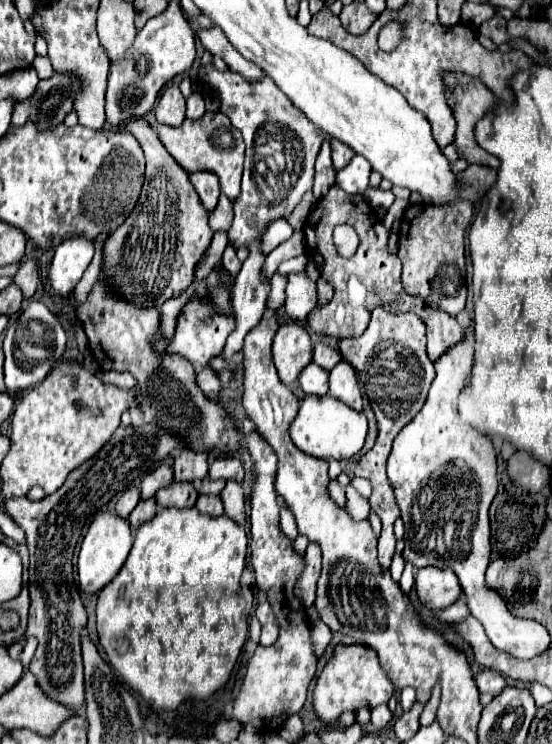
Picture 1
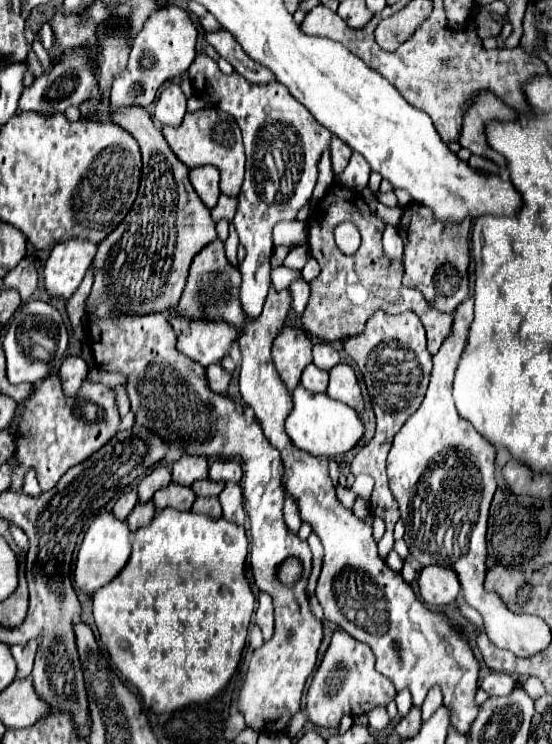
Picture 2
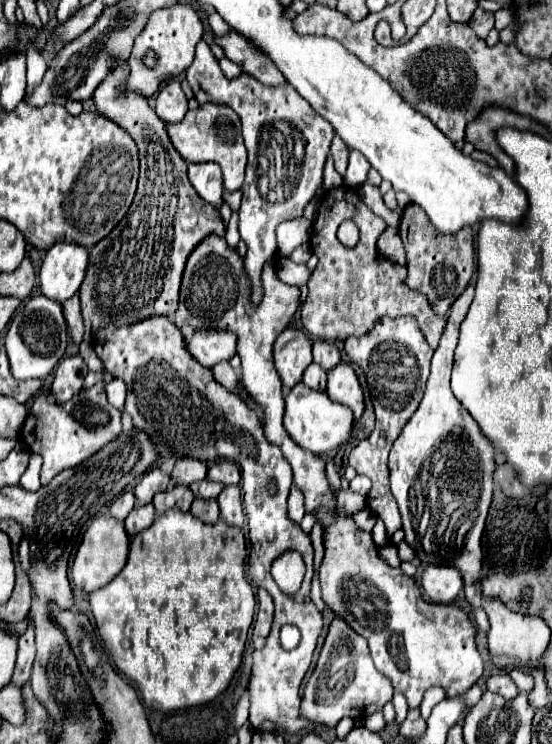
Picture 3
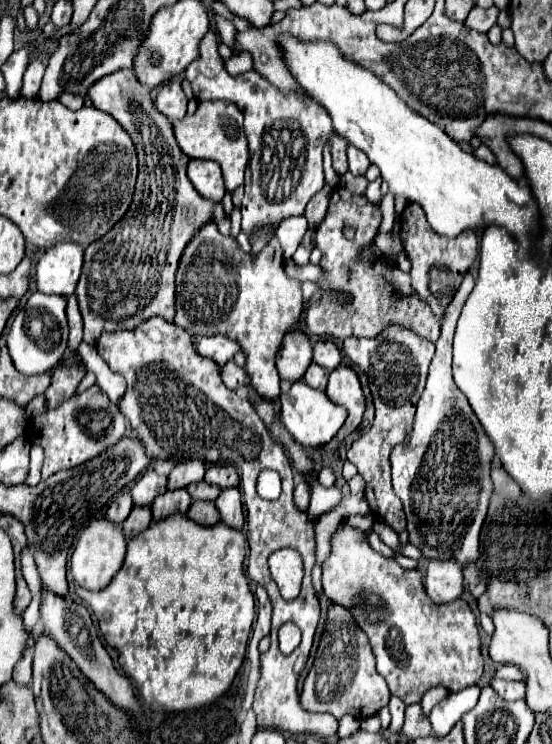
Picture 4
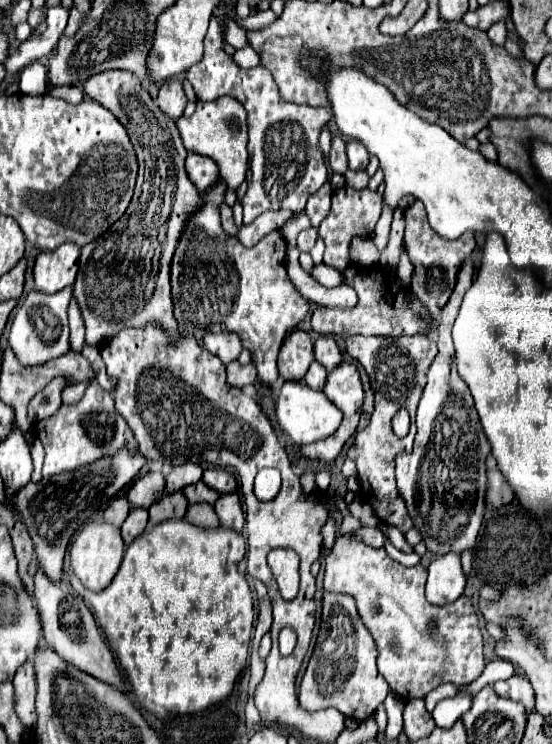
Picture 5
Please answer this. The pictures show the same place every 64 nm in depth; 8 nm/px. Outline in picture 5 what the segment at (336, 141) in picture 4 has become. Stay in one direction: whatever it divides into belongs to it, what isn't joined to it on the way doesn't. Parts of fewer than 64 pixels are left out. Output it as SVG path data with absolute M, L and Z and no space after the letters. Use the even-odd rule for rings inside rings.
M340 136L332 138L332 150L328 156L328 166L332 172L340 172L344 174L348 170L348 162L346 162L346 142Z

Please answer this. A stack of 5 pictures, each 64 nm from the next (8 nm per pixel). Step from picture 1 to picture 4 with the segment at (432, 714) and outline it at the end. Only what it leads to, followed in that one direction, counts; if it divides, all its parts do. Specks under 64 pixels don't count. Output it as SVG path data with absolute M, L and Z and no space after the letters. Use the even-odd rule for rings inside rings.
M436 686L436 688L432 688L430 692L426 692L424 694L424 698L422 698L422 710L424 710L424 714L428 716L430 714L430 710L442 700L442 698L446 698L450 694L450 690L448 688L444 688L444 686Z

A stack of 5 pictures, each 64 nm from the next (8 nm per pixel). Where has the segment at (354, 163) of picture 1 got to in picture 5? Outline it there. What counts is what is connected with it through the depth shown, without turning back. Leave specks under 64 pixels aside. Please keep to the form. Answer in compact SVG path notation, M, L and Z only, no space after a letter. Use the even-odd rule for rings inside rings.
M354 140L348 142L348 166L352 170L366 170L368 150L360 142L354 142Z

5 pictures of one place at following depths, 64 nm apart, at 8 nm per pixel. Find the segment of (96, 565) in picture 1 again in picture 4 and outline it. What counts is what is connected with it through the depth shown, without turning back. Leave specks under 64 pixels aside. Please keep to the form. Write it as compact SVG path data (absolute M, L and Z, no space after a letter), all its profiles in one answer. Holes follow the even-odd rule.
M94 520L82 532L82 536L72 552L72 558L70 558L72 578L86 590L102 590L110 584L110 580L120 570L124 554L126 554L126 540L124 540L120 526L112 526L112 522L108 522L108 520Z

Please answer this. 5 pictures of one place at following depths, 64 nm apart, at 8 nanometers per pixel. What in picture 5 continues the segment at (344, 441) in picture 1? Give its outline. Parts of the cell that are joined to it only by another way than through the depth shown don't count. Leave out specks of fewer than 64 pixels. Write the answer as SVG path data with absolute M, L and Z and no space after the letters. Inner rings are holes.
M288 380L280 388L280 396L276 402L276 420L280 430L290 438L290 442L302 446L332 436L342 422L342 412L332 402L328 402L324 392L316 392L308 388L302 380L300 382Z

